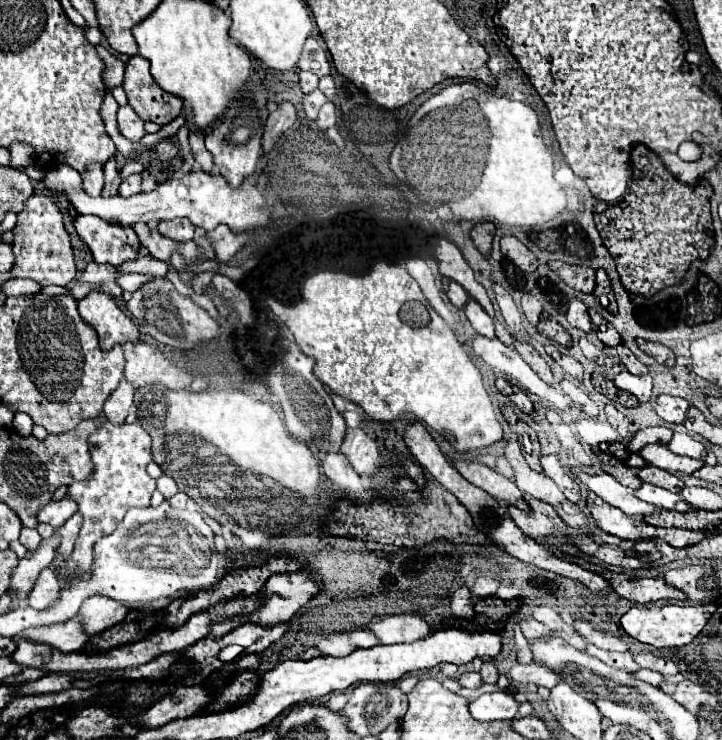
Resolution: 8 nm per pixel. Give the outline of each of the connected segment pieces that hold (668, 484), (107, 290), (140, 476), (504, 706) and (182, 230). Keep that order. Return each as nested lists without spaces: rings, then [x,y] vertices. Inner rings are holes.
[[[646,466],[646,468],[638,470],[638,478],[642,482],[650,482],[654,486],[660,486],[660,488],[666,488],[666,490],[672,490],[672,492],[682,490],[682,480],[678,476],[670,474],[668,470],[656,468],[656,466]]]
[[[90,262],[88,268],[82,272],[80,282],[76,282],[70,288],[70,294],[76,300],[82,300],[90,292],[104,292],[104,294],[110,294],[114,298],[122,296],[122,290],[116,286],[116,268]]]
[[[106,422],[102,430],[96,430],[90,438],[90,456],[94,464],[94,472],[84,482],[74,482],[68,486],[68,496],[78,504],[78,512],[82,514],[84,522],[74,546],[74,552],[70,558],[64,560],[64,574],[70,576],[82,576],[92,570],[94,564],[94,544],[116,530],[120,520],[126,516],[130,508],[148,508],[152,492],[156,490],[156,480],[146,474],[146,466],[152,462],[150,454],[150,436],[140,426],[140,422],[134,424],[120,424],[114,426]]]
[[[484,694],[480,698],[470,700],[470,712],[480,722],[492,722],[492,720],[512,720],[518,712],[518,702],[506,694]]]
[[[174,218],[174,220],[162,220],[158,224],[158,232],[166,238],[172,238],[172,240],[180,240],[180,242],[186,242],[186,240],[192,240],[194,238],[194,230],[196,226],[188,220],[188,218]]]

